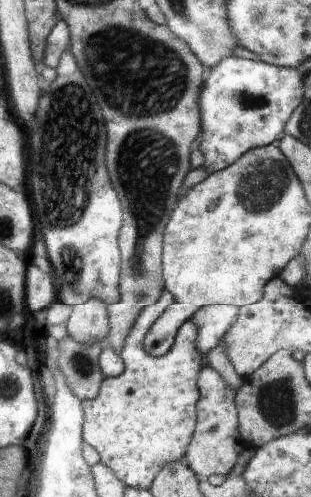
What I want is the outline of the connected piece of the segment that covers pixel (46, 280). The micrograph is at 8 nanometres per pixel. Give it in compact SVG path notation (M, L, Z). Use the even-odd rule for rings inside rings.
M30 262L27 271L27 304L32 313L46 309L56 298L56 280Z

